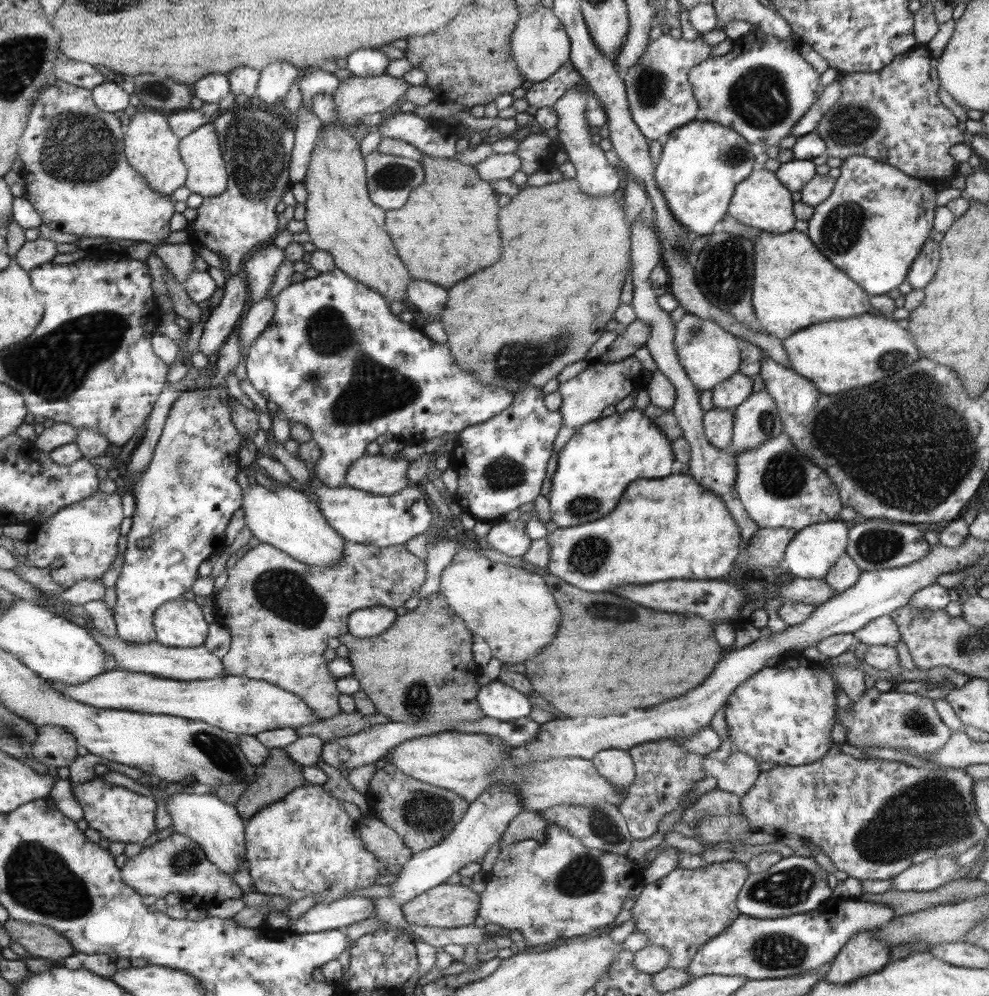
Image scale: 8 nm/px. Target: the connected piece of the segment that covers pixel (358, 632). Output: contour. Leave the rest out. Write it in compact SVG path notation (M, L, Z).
M369 606L369 608L356 610L350 614L349 632L358 638L377 637L392 629L399 616L393 608L387 606Z

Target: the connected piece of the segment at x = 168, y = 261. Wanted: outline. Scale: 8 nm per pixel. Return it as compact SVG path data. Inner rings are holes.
M189 243L186 244L166 244L154 246L154 254L158 255L164 262L167 269L172 271L172 275L184 284L186 277L194 271L194 248Z

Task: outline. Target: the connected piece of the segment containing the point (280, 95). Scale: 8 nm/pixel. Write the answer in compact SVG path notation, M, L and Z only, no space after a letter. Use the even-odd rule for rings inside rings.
M272 61L262 69L261 81L257 84L256 96L270 108L283 104L292 83L299 83L298 67L288 61Z

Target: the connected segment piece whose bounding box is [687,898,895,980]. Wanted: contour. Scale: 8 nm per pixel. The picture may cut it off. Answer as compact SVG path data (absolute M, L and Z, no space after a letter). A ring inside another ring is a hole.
M855 898L831 899L820 908L784 918L759 919L740 913L730 928L710 938L688 966L692 978L710 974L742 976L746 980L788 978L830 963L848 938L876 930L894 918L894 909L884 903L856 901Z

